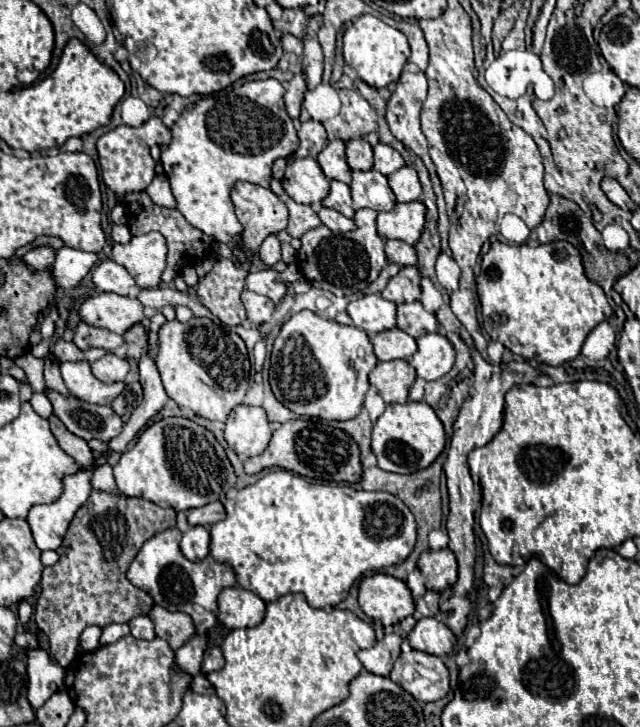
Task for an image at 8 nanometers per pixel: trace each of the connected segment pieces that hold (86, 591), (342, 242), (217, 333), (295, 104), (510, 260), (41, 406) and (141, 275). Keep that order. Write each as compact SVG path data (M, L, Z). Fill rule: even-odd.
M94 489L90 499L76 511L58 553L58 563L42 571L40 595L36 601L34 621L50 641L52 657L68 667L76 655L78 637L86 625L106 627L110 623L128 623L136 615L148 615L154 607L152 597L132 583L124 571L138 555L140 547L152 535L176 527L176 511L158 507L140 497L114 495Z
M358 209L354 217L356 229L348 233L332 233L320 225L300 237L302 247L298 251L298 269L310 285L348 297L364 291L372 281L376 281L388 263L384 255L384 239L376 233L376 215L378 213L372 209Z
M192 317L188 323L170 321L158 331L160 351L156 365L170 399L206 419L226 421L230 411L244 401L250 383L250 361L238 333L212 319Z
M294 75L290 81L288 81L288 87L286 87L286 93L284 93L284 103L286 103L286 111L292 119L298 119L300 115L300 105L302 105L302 99L304 99L304 91L306 91L306 81L304 81L304 75Z
M496 241L482 259L482 273L476 283L486 333L512 353L546 365L572 361L586 335L612 315L602 287L584 275L578 249L566 241L538 247Z
M34 393L32 399L30 399L30 405L34 407L34 411L42 417L42 419L48 419L52 415L52 405L48 401L48 397L44 393Z
M158 231L132 237L128 245L112 245L112 259L126 267L140 289L160 287L162 271L166 267L168 247Z

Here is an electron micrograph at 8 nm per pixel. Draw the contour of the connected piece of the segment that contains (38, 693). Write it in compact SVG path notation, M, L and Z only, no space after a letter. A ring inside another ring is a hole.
M28 647L28 701L34 709L42 707L50 695L64 687L66 671L54 663L42 647Z

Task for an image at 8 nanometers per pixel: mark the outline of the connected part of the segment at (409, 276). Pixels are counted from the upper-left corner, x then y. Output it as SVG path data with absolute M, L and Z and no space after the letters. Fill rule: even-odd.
M402 267L396 277L392 277L386 289L380 293L392 303L414 303L420 299L420 273L416 267Z

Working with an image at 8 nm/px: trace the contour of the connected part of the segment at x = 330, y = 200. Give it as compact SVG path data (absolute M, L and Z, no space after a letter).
M332 181L332 183L330 183L330 193L328 193L328 197L322 201L322 205L324 205L324 207L330 207L330 209L336 209L338 213L342 213L342 215L348 217L348 219L354 217L350 187L348 187L346 183Z

